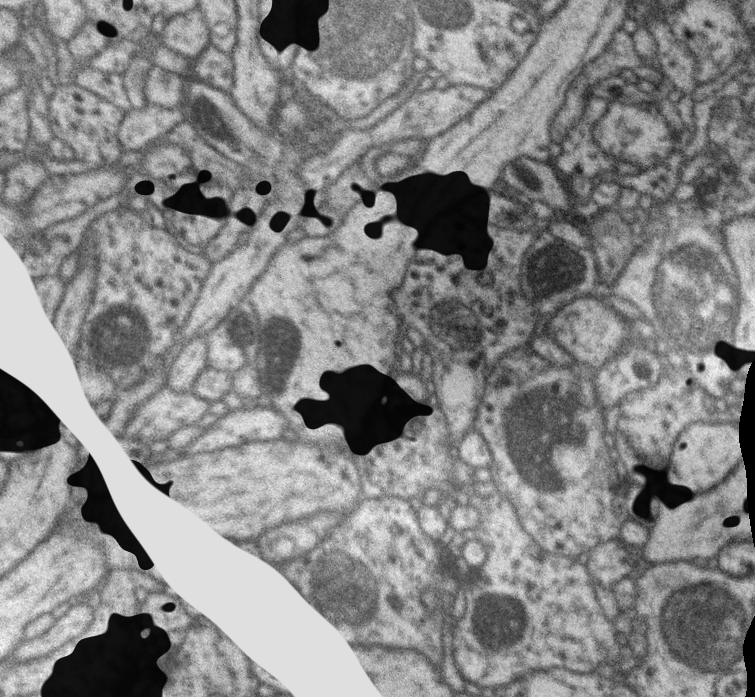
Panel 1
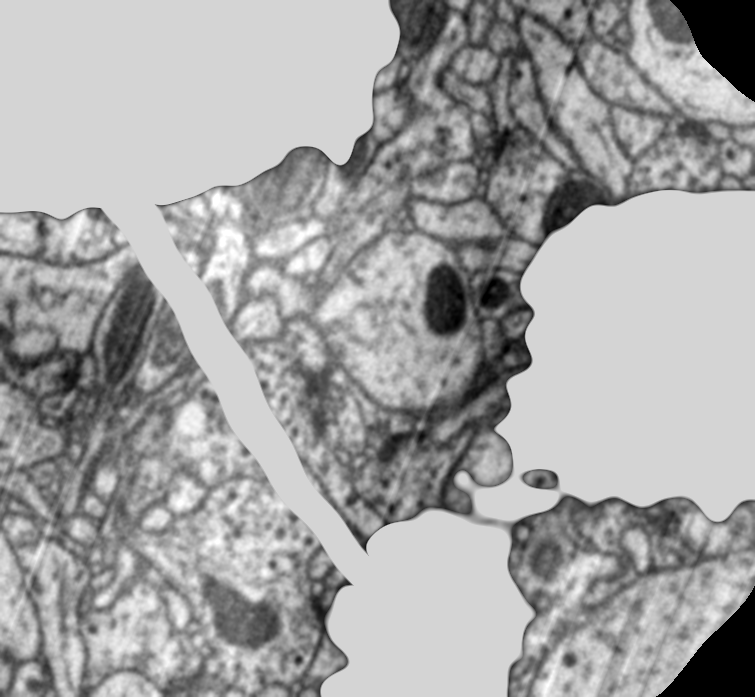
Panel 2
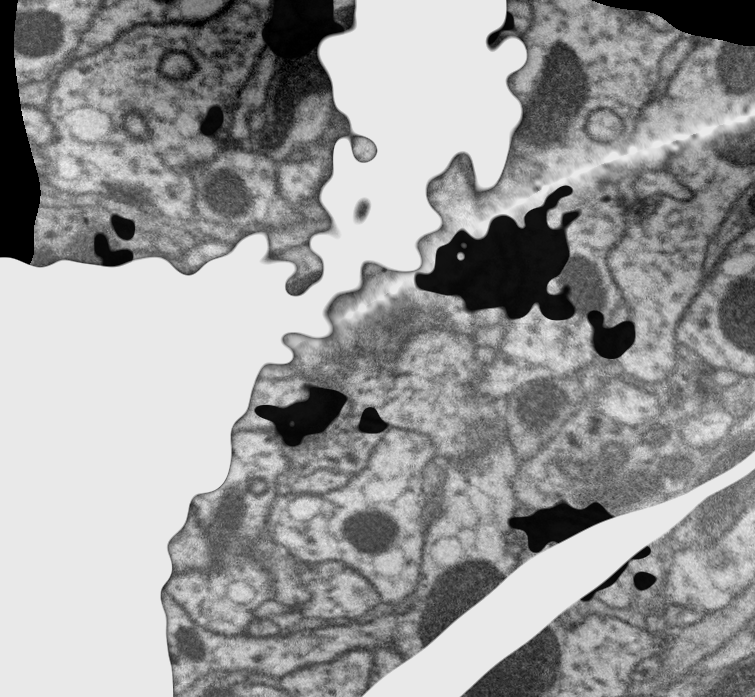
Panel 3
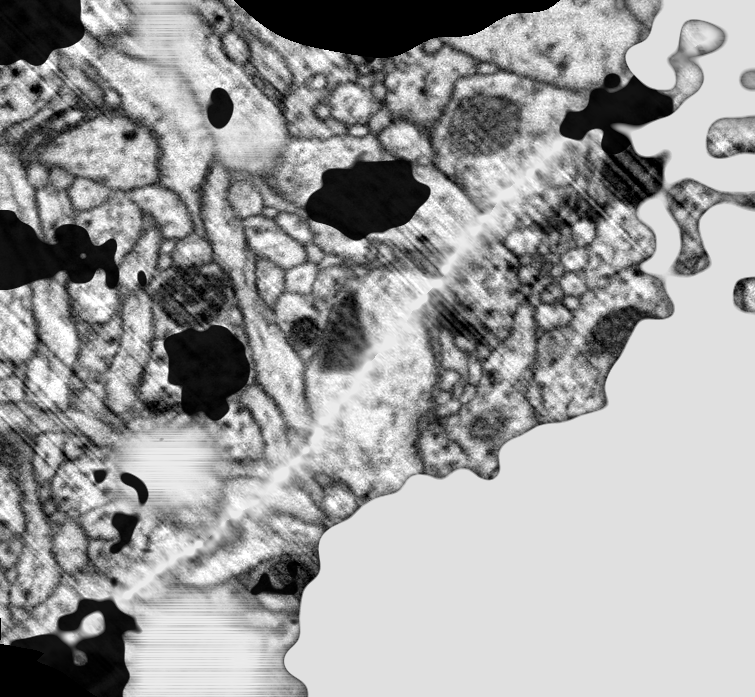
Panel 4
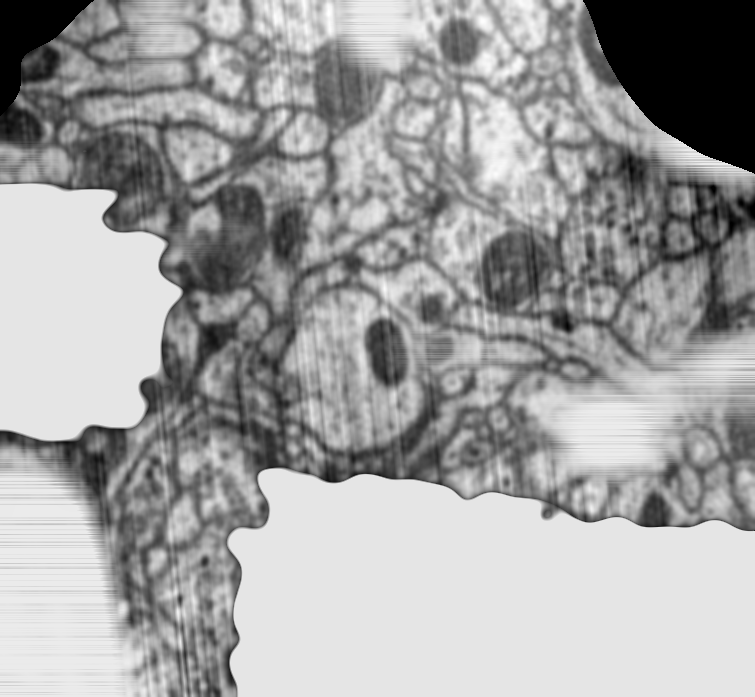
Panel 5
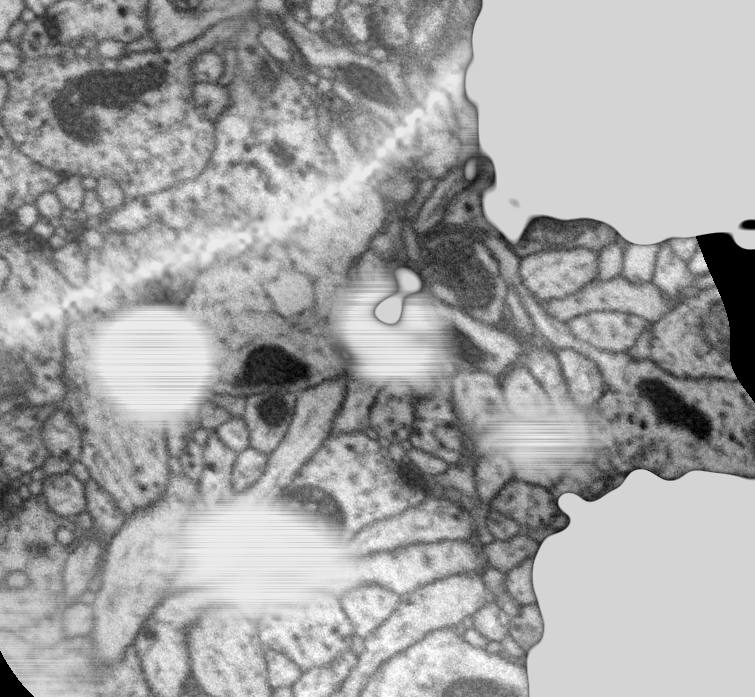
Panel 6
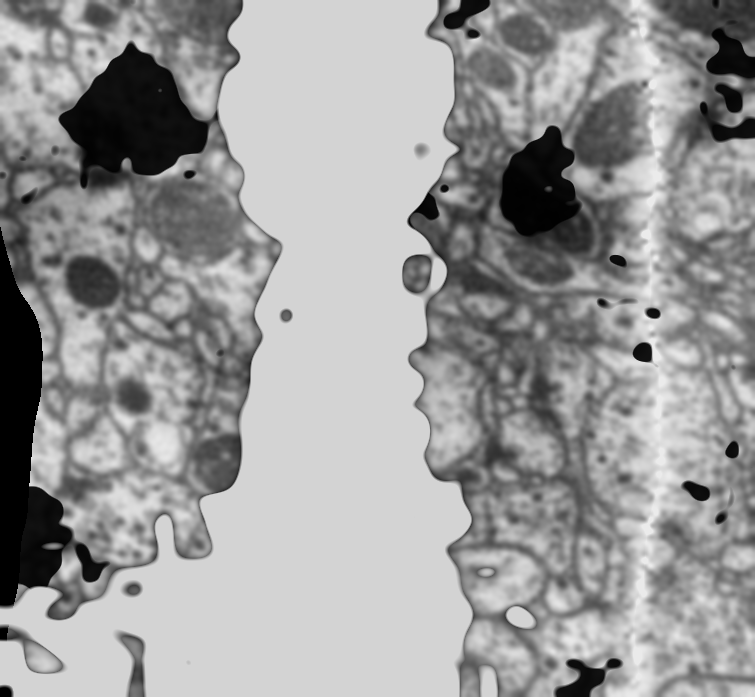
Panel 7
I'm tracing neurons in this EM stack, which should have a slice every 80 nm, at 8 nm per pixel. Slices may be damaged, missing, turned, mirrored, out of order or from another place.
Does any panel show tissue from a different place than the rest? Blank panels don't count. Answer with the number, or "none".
3

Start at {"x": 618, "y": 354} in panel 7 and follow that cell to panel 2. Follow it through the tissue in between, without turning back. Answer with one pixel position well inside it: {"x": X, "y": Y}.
{"x": 185, "y": 494}

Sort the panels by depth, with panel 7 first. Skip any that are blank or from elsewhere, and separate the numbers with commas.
7, 5, 2, 6, 4, 1

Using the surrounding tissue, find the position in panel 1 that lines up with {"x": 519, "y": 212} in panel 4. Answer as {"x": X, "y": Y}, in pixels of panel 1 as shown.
{"x": 418, "y": 543}

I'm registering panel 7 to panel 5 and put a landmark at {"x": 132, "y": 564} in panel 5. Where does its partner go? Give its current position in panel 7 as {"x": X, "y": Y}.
{"x": 699, "y": 337}

